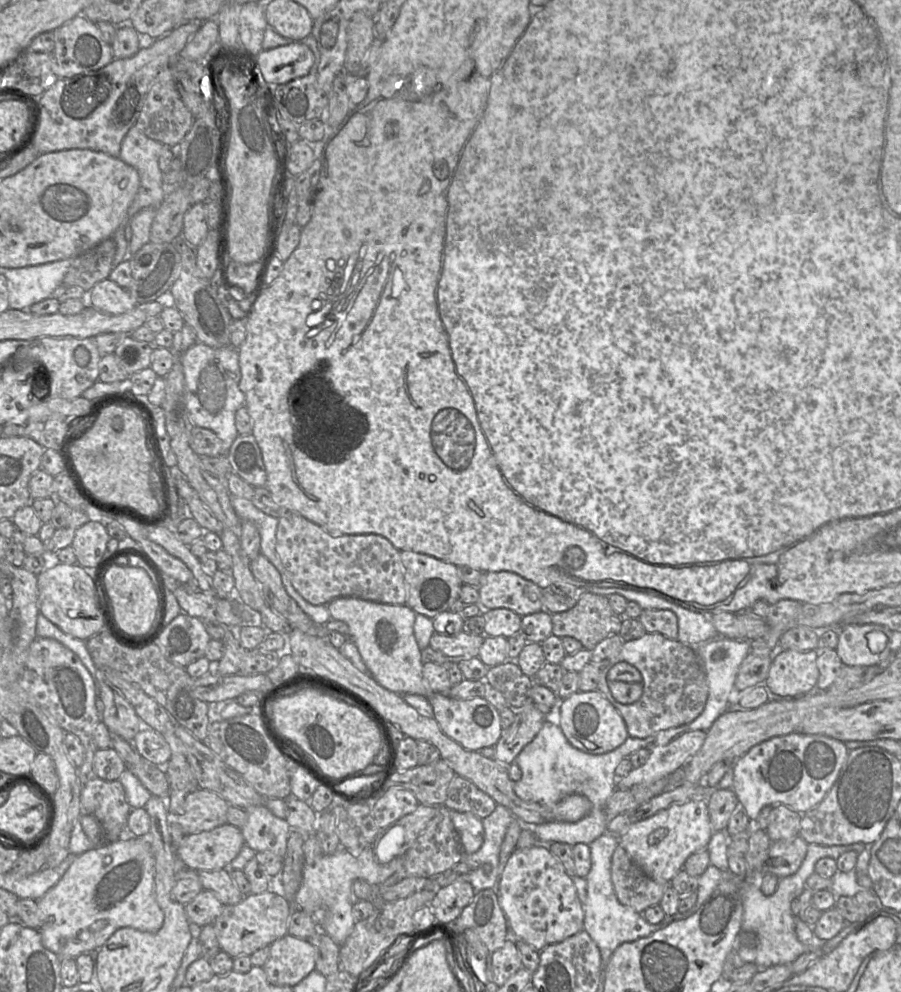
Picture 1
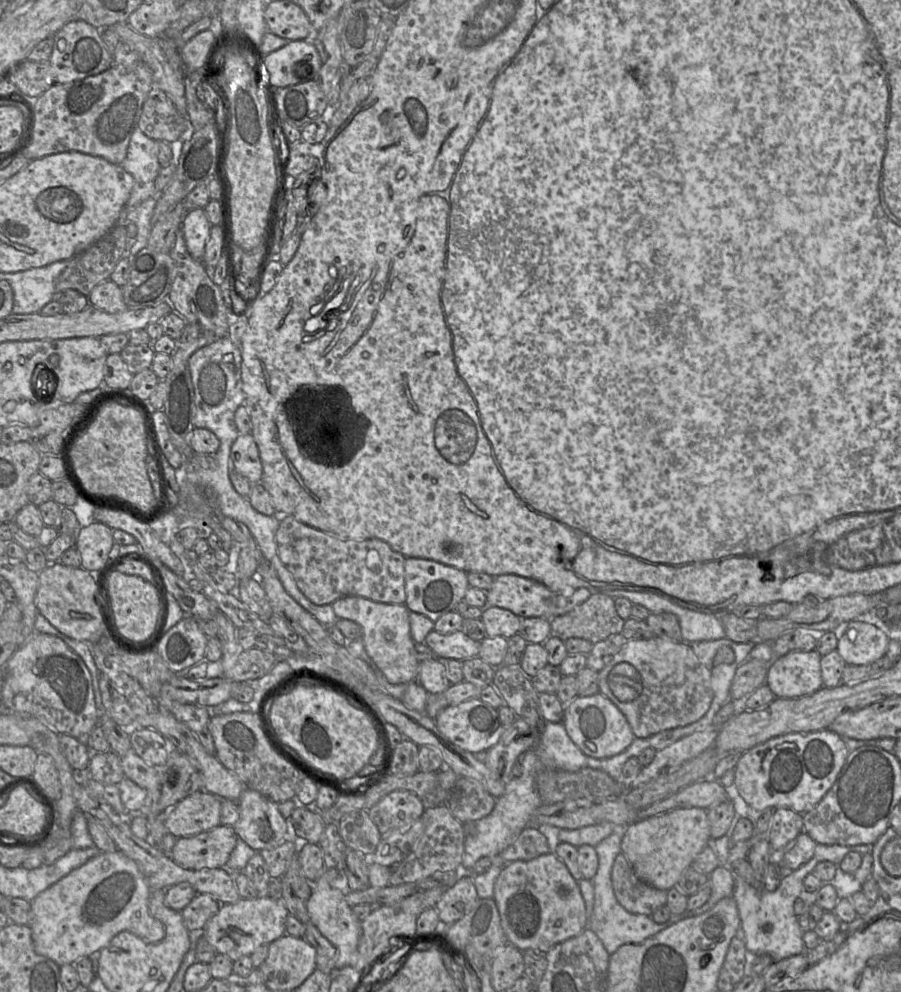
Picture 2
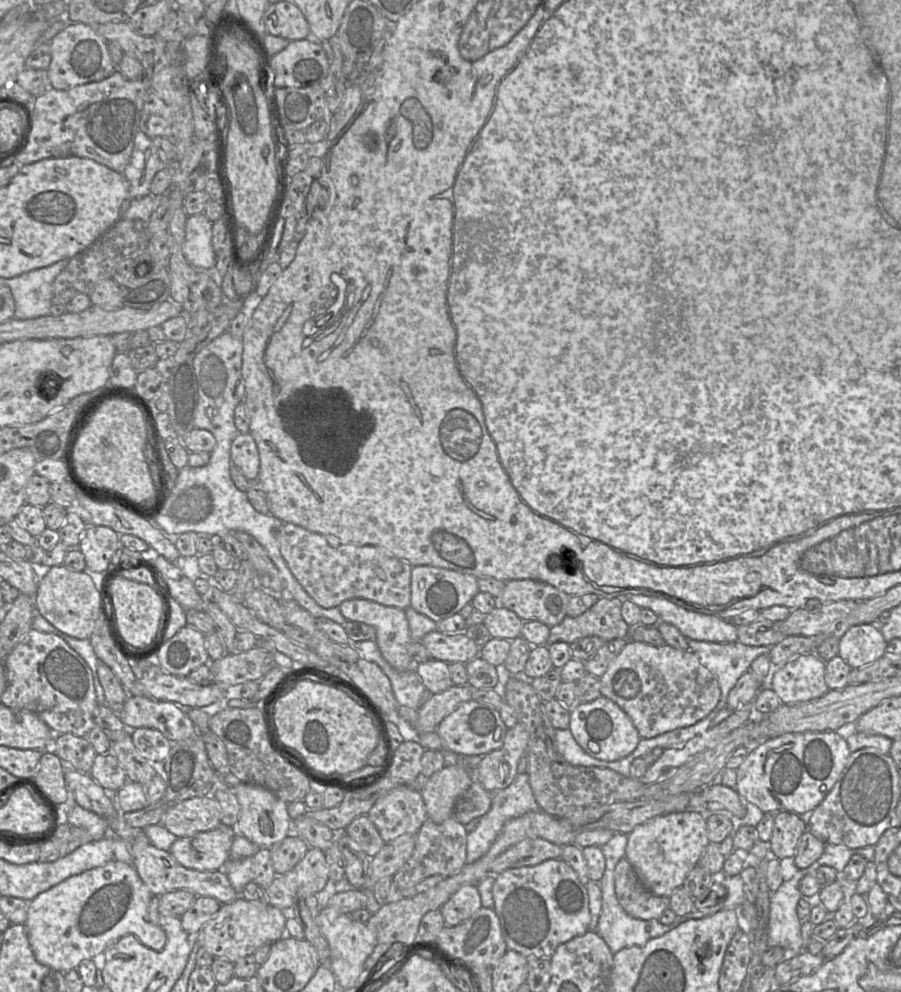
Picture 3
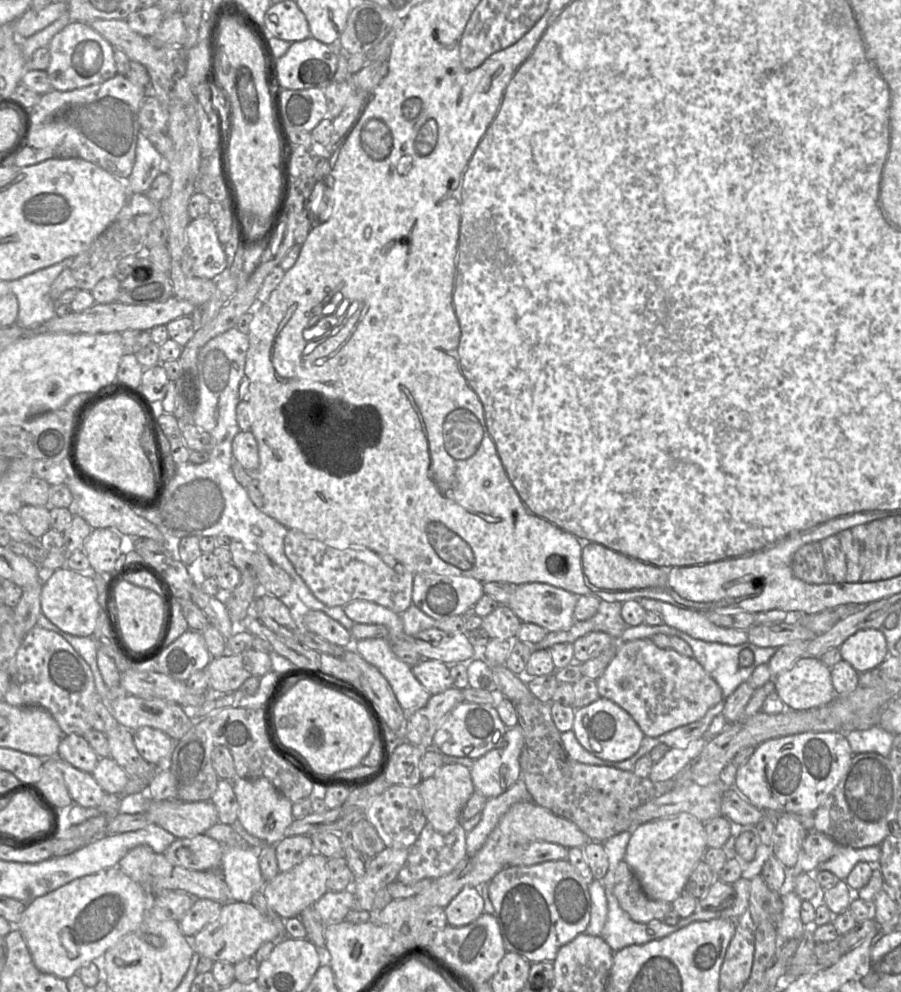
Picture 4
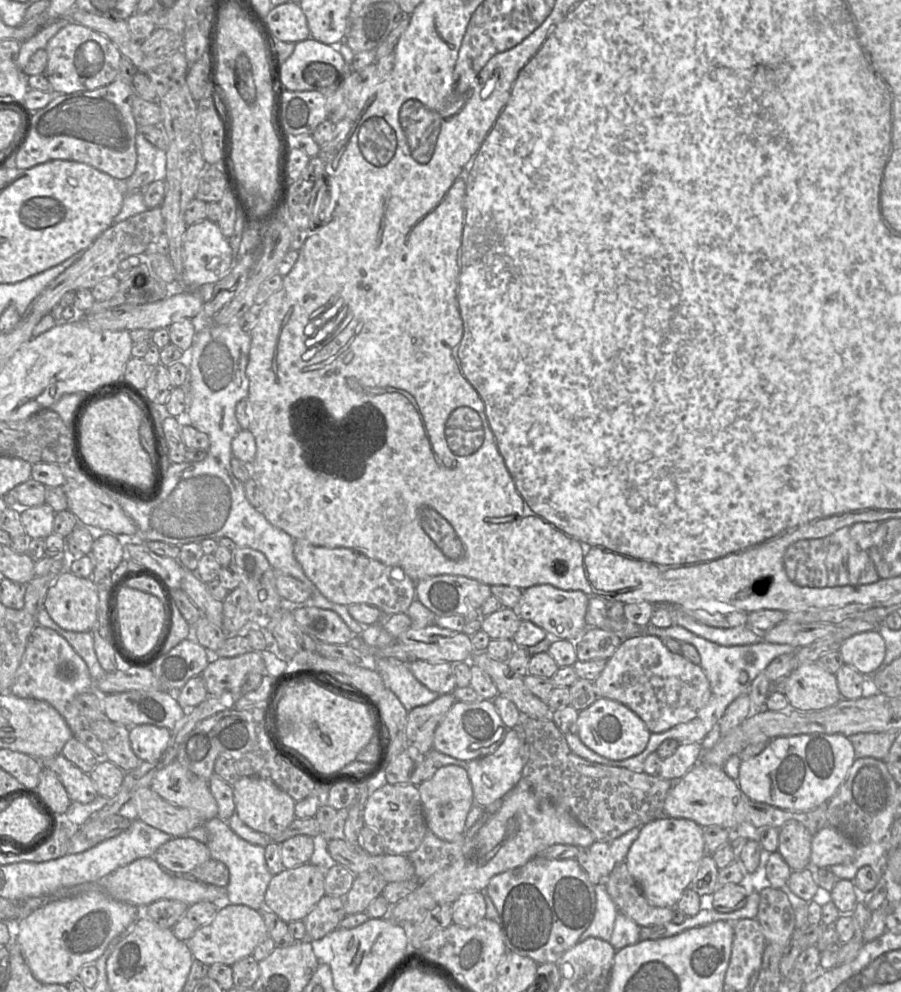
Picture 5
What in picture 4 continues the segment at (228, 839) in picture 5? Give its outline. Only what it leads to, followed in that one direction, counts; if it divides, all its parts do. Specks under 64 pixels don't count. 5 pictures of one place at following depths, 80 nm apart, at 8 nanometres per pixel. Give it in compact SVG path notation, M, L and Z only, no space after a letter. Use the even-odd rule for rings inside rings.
M225 846L219 870L228 885L230 901L248 903L266 884L259 866L258 849L252 847Z

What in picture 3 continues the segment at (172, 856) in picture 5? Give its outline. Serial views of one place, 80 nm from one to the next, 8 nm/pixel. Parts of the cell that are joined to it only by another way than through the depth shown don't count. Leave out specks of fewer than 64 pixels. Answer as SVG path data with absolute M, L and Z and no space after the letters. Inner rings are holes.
M220 824L217 828L190 837L177 838L169 852L185 868L198 871L223 869L229 860L235 827Z

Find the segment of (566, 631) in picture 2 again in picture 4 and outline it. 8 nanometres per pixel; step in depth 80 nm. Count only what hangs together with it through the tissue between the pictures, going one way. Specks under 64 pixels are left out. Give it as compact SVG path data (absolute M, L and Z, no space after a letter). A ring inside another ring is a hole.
M600 601L598 611L591 618L575 621L566 631L548 632L545 638L534 647L535 649L550 649L555 644L571 643L591 632L603 632L613 639L619 640L628 626L622 617L622 602Z

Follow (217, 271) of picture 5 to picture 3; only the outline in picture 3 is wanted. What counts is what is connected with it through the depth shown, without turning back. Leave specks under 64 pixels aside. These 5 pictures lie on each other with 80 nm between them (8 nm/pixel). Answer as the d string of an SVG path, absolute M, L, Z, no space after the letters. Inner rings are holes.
M204 213L187 217L183 253L197 270L214 272L217 255L211 242L212 225Z

